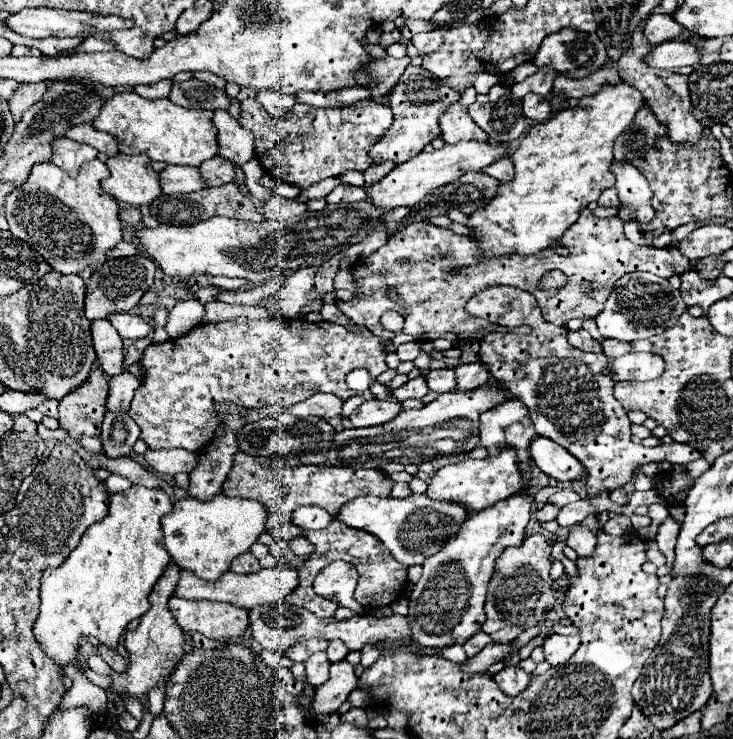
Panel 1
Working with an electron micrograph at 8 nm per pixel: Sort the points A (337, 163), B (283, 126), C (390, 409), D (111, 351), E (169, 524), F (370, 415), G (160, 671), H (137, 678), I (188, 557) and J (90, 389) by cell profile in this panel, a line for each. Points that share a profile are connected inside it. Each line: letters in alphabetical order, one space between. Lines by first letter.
A B
C F
D
E I
G H
J

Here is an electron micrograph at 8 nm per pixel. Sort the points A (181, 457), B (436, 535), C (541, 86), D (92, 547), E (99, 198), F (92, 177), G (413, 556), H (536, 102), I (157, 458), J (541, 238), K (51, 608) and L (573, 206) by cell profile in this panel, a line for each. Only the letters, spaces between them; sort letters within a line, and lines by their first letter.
A I
B G
C
D K
E F
H
J L

